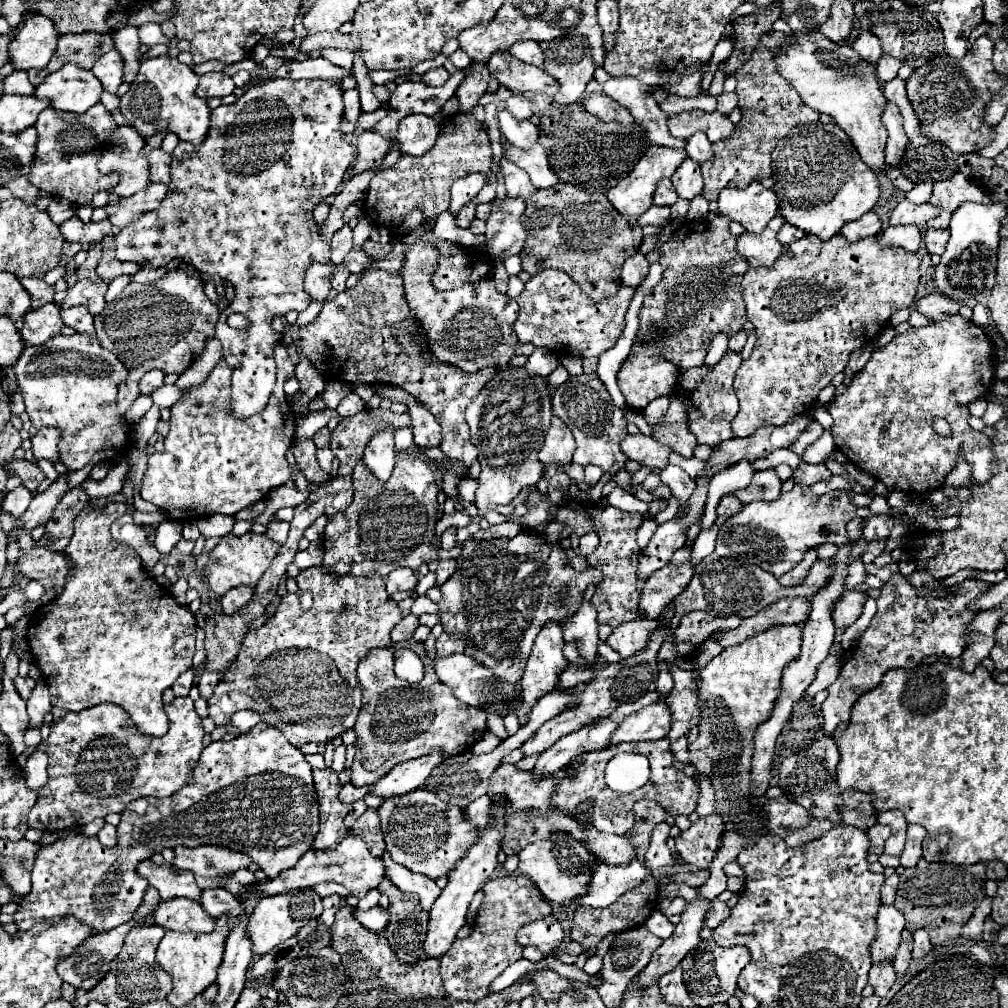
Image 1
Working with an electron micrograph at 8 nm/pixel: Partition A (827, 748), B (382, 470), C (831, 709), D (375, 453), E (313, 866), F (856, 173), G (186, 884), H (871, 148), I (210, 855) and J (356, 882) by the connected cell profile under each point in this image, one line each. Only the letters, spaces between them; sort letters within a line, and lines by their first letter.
A
B D
C
E J
F
G
H
I

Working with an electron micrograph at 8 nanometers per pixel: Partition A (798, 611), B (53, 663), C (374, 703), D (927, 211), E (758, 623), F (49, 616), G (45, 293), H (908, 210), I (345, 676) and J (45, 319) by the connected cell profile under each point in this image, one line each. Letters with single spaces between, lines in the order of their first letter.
A E
B F
C
D H
G
I
J

